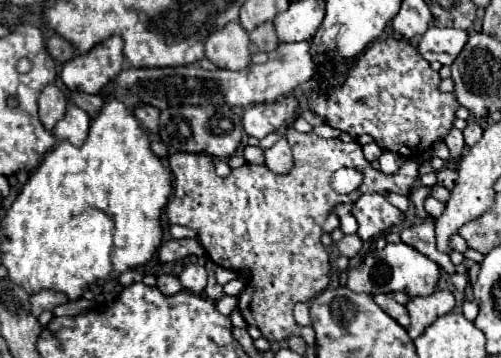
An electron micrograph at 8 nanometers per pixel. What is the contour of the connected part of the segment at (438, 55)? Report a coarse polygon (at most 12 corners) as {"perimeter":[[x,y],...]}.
{"perimeter":[[429,27],[419,53],[451,65],[467,43],[467,31]]}

